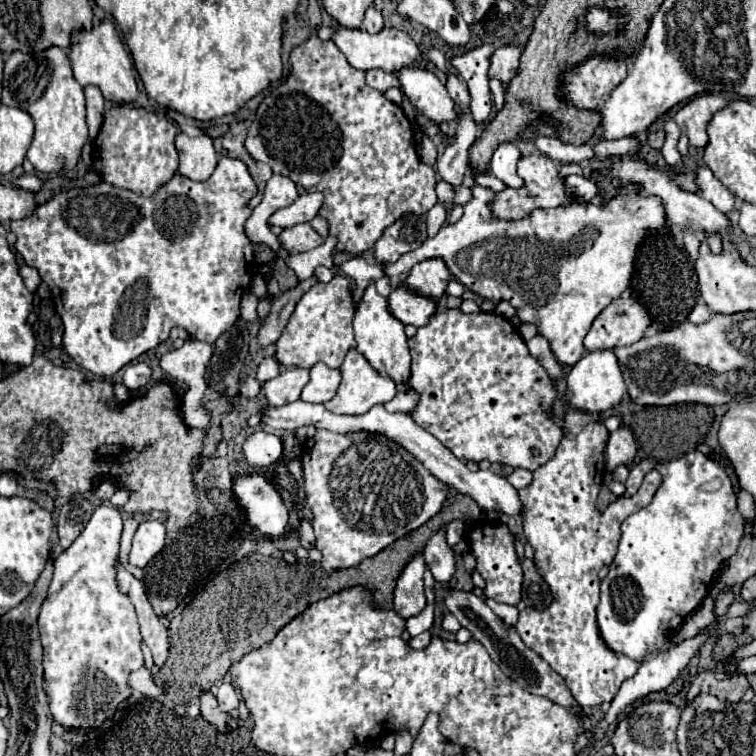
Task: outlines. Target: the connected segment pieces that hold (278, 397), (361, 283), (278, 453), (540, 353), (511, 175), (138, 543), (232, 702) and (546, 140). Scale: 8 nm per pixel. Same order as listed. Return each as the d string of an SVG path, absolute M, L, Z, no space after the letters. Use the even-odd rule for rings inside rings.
M288 367L278 377L266 381L262 385L266 399L274 407L282 407L300 399L304 385L310 381L310 371L302 367Z
M352 257L348 259L346 263L340 265L344 275L354 279L356 281L356 291L354 291L354 299L360 301L362 299L362 293L366 289L366 285L374 279L382 279L384 277L384 265L380 263L374 263L374 265L368 265L362 257Z
M254 431L244 441L244 461L252 467L270 467L282 457L282 439L264 431Z
M542 335L532 337L526 345L528 345L530 353L540 361L540 365L548 371L548 375L550 375L550 379L552 379L552 381L558 381L558 379L564 375L562 367L556 363L556 359L554 359L554 355L552 355L552 351L550 351L548 341L546 341L546 339L542 339Z
M502 143L492 155L488 173L498 177L504 185L518 189L518 187L522 187L522 179L516 175L516 163L520 157L522 157L522 153L518 147L514 147L512 143Z
M158 519L142 521L132 539L130 565L146 567L150 559L164 547L164 537L166 537L166 527L162 525L162 521Z
M220 683L214 689L214 695L218 699L218 705L224 713L230 713L234 707L238 707L238 697L236 697L236 689L230 683Z
M536 135L534 147L540 153L544 153L550 159L560 161L560 163L580 163L580 161L592 157L592 147L588 147L587 144L570 145L554 135Z

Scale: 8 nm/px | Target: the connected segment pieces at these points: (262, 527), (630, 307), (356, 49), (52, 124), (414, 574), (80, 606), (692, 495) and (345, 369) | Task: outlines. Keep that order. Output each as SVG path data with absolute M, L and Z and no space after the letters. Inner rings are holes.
M236 475L232 479L232 493L252 529L268 539L286 535L288 509L280 499L274 475Z
M632 297L630 299L616 299L594 319L592 329L584 337L584 347L588 351L596 351L596 349L616 349L616 347L632 345L642 339L648 325L650 325L650 317L636 299L632 299Z
M338 27L334 29L334 37L332 41L336 43L336 47L346 55L348 63L354 69L360 71L370 71L370 69L382 69L382 71L396 71L398 67L404 65L412 65L416 63L420 51L416 47L416 43L400 29L382 29L376 35L370 35L362 29L346 29L346 27Z
M52 47L42 53L20 53L6 57L2 103L26 109L36 125L28 161L38 173L72 171L78 165L84 143L88 141L84 89L72 75L68 49Z
M416 553L398 577L396 591L394 591L394 611L402 619L410 619L426 607L424 579L422 579L424 571L426 571L424 557Z
M112 505L96 507L78 539L56 557L48 597L40 609L38 631L44 647L44 693L48 697L54 721L76 733L90 733L104 727L104 723L118 711L118 705L132 697L132 687L128 685L130 673L144 665L142 637L138 631L134 605L124 593L120 593L116 581L120 531L120 511Z
M692 451L680 459L664 463L642 459L638 465L632 467L624 483L624 497L630 497L638 491L644 475L650 469L660 471L662 483L654 499L622 523L618 553L610 565L608 575L602 581L600 605L596 611L598 627L602 631L602 639L606 639L606 645L638 661L642 661L644 655L664 647L684 623L684 619L700 607L716 581L716 573L722 569L724 561L738 551L740 539L744 535L744 521L736 509L734 485L720 463L700 451Z
M350 349L346 353L346 359L340 367L342 371L342 383L340 389L336 393L334 399L324 403L324 407L336 415L362 415L366 411L370 411L374 405L384 405L390 399L394 399L396 395L396 383L390 377L380 375L368 361L364 355L360 355L356 349Z

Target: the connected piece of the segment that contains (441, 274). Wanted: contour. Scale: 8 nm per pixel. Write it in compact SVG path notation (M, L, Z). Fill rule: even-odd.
M426 259L410 271L404 285L414 295L438 301L444 295L448 281L450 281L450 273L440 259Z

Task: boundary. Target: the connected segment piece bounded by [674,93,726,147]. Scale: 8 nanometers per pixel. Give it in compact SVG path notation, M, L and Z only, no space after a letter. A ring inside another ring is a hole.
M702 93L700 97L690 99L686 105L678 109L674 115L674 121L682 129L682 133L688 135L692 147L704 147L708 143L706 125L714 111L720 111L726 105L726 99L722 95Z

